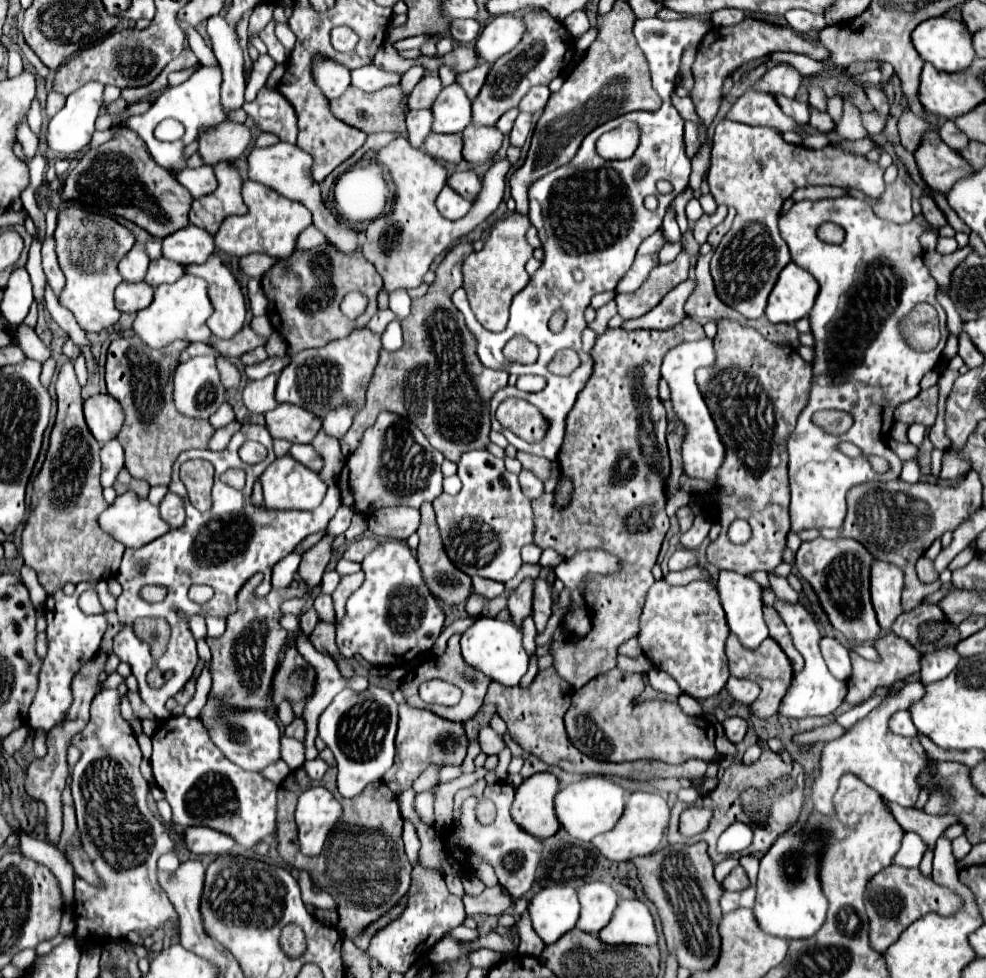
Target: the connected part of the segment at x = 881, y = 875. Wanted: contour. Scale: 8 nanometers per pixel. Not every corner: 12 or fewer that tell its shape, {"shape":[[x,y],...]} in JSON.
{"shape":[[888,866],[864,902],[876,952],[934,911],[949,916],[960,897],[920,870]]}

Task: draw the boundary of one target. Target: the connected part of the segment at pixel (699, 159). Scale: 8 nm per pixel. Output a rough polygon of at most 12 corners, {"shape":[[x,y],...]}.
{"shape":[[710,142],[692,158],[690,188],[700,184],[710,168]]}

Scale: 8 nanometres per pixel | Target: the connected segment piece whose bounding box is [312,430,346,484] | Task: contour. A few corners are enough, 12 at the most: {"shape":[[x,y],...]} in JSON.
{"shape":[[318,432],[312,446],[324,458],[320,476],[326,484],[336,482],[346,458],[340,442]]}

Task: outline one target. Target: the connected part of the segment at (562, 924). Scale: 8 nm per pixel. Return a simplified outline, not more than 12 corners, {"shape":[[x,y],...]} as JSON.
{"shape":[[548,886],[530,900],[536,934],[552,944],[578,922],[578,890]]}

